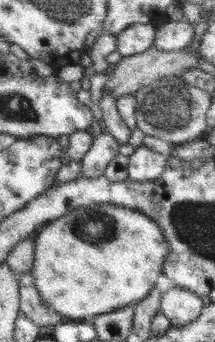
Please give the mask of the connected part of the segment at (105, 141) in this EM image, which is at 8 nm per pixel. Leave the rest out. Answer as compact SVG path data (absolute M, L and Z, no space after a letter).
M96 131L91 150L82 158L82 176L104 176L109 163L119 154L120 143L108 132Z

